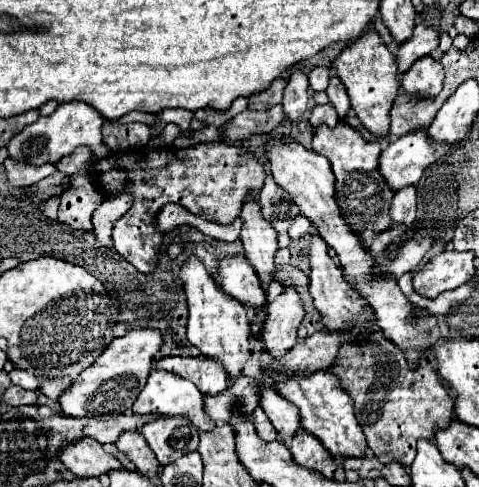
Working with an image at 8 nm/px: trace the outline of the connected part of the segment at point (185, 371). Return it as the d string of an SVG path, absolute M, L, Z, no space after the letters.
M164 356L154 362L154 368L172 372L180 378L194 382L196 388L206 396L220 394L230 386L230 378L224 372L222 364L212 358L204 358L204 356L196 356L196 358Z

